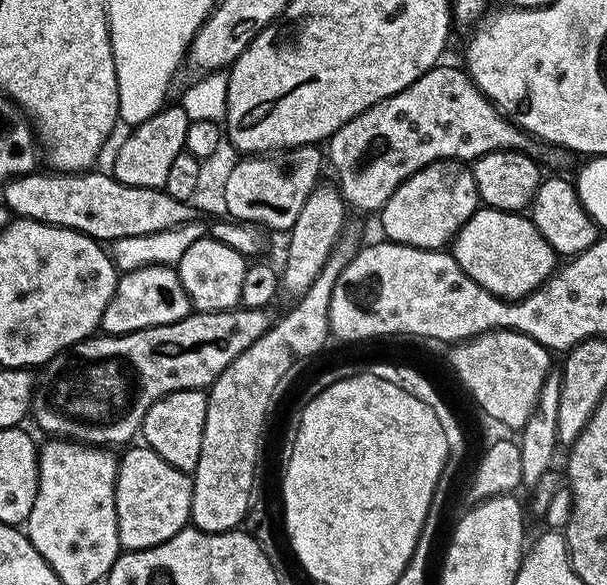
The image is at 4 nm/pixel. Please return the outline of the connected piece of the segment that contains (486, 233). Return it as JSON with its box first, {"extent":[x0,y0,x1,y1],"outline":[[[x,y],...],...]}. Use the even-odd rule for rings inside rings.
{"extent":[452,208,559,300],"outline":[[[479,208],[458,229],[452,243],[455,260],[464,272],[480,288],[495,294],[497,298],[517,300],[527,298],[533,290],[539,290],[559,265],[559,255],[540,236],[536,224],[525,213],[512,210]]]}

